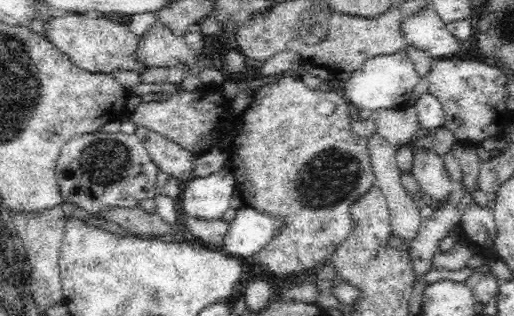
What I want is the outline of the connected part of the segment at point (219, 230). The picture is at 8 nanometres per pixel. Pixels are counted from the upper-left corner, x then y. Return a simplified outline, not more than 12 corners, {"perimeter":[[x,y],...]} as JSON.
{"perimeter":[[181,214],[185,226],[197,242],[223,248],[229,222],[197,220]]}

